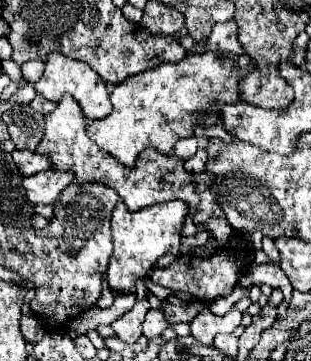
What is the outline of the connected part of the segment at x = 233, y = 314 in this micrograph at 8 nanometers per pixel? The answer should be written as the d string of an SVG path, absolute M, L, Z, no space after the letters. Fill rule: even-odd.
M205 307L191 323L191 335L201 341L203 345L213 345L215 335L233 333L236 327L241 324L242 312L235 308L231 308L223 317L215 315L209 311L209 307Z

